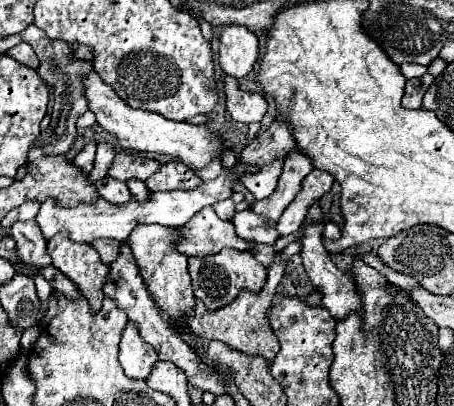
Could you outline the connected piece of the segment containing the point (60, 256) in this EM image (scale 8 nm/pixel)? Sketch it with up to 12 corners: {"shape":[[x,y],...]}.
{"shape":[[66,232],[48,240],[52,266],[98,312],[110,264]]}

